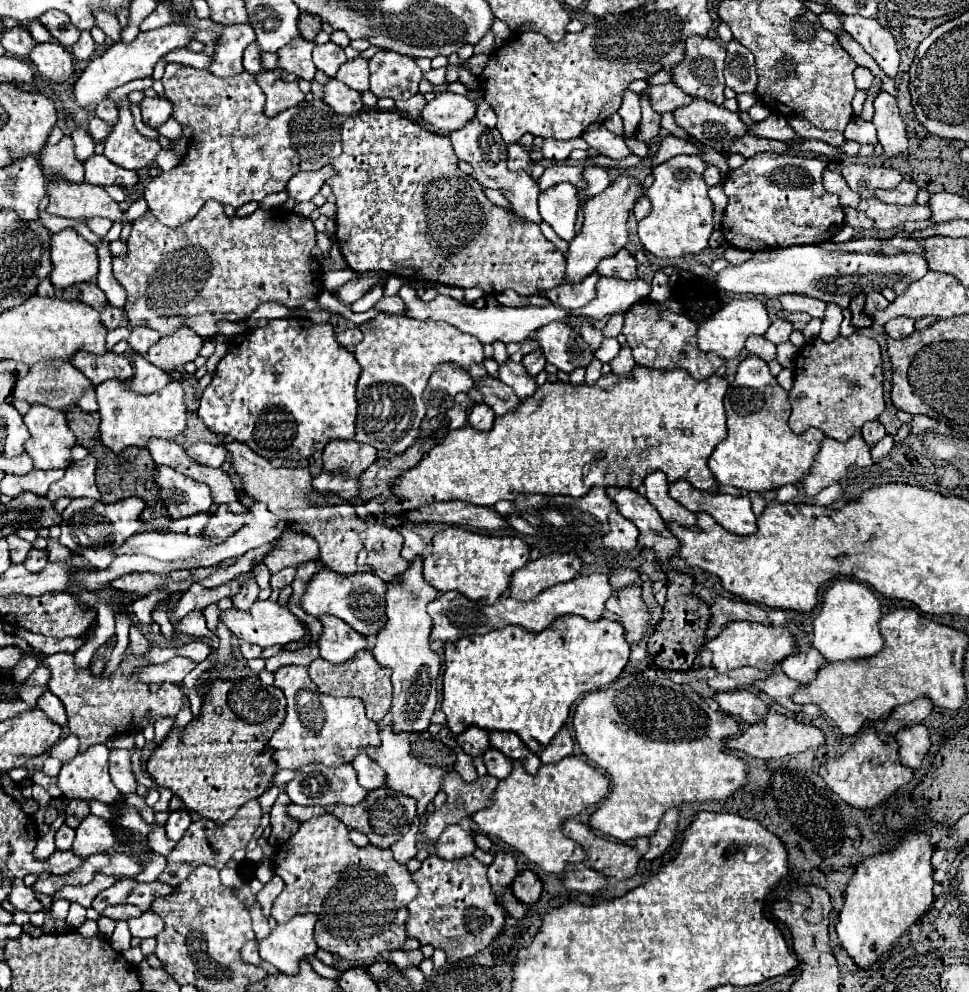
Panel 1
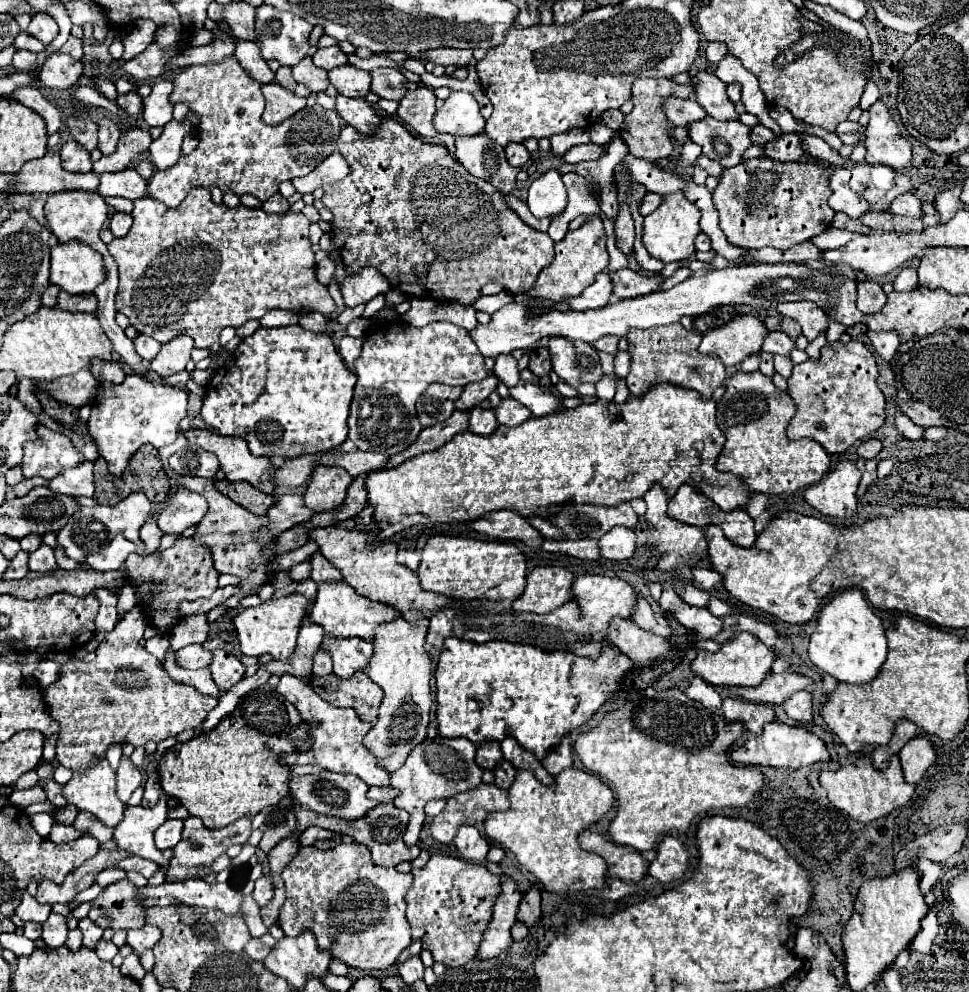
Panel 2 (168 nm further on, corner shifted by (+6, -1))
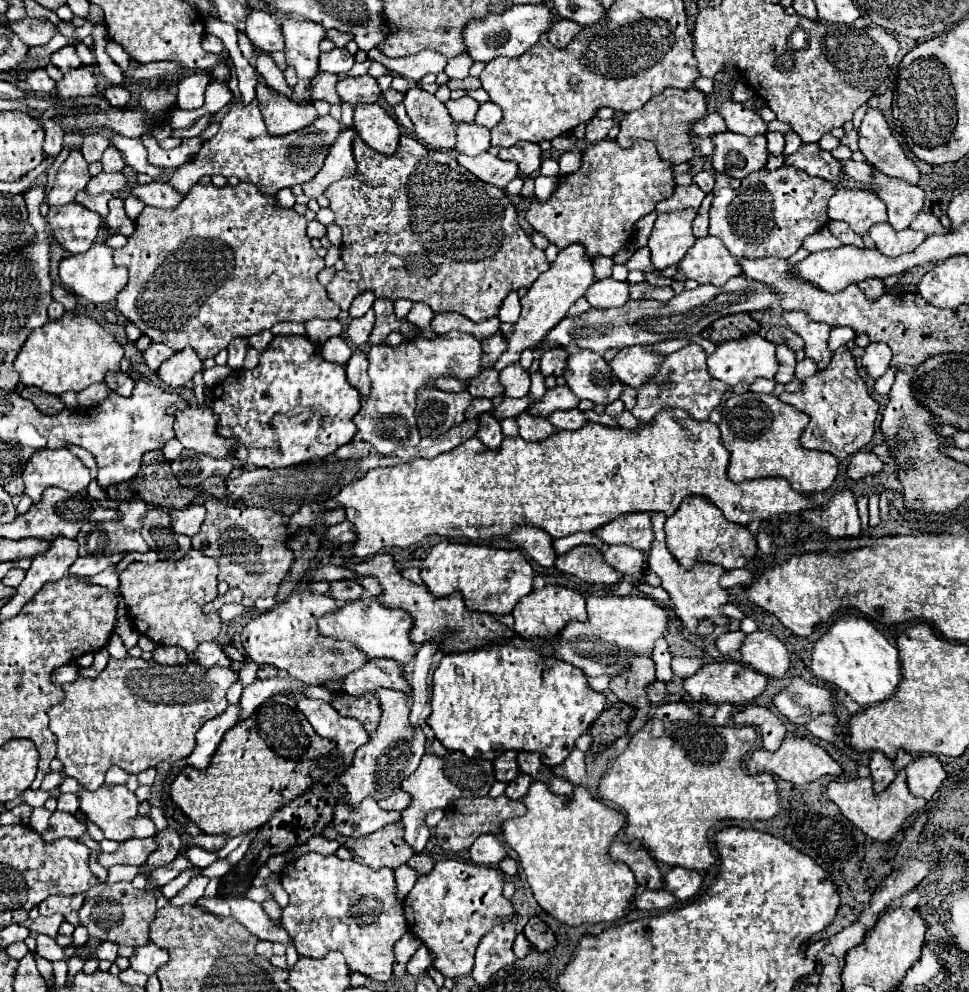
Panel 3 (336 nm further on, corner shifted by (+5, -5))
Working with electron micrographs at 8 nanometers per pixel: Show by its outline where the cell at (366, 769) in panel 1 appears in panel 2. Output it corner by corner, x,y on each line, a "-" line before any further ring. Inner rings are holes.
372,786
368,790
368,798
376,800
376,802
392,802
394,798
398,798
398,790
392,788
392,786
388,786
388,788
376,788
376,786

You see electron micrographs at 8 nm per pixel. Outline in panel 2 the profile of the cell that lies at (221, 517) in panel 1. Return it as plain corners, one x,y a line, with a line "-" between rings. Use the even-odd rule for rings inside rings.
192,536
176,540
176,544
164,552
154,552
148,556
130,554
126,558
126,572
128,580
136,588
136,598
144,610
146,620
164,632
172,630
184,618
178,612
180,602
182,600
192,602
200,596
212,596
212,592
218,588
218,576
220,576
212,566
210,550
-
200,572
206,576
206,580
192,580
192,576

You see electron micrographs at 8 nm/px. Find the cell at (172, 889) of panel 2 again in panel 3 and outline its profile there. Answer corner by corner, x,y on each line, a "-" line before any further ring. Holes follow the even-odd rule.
201,896
195,906
219,916
219,918
235,918
239,924
243,924
251,934
255,934
261,940
269,940
269,942
281,942
281,944
289,944
291,938
287,938
287,932
273,924
271,918
263,912
261,904
251,902
247,898
223,898
223,896
213,896
213,898
205,898

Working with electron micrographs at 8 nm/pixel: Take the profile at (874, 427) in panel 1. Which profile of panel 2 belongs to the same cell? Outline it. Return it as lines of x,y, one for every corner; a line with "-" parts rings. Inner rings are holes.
866,440
866,442
862,442
858,446
856,454
862,456
864,460
872,460
872,458
876,458
880,454
880,450
882,450
882,442
880,440

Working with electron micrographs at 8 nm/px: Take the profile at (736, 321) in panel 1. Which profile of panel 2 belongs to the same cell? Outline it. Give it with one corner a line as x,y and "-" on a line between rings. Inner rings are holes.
740,314
732,322
708,330
702,336
700,354
716,356
724,366
738,366
744,358
762,352
762,342
768,336
768,328
762,320
750,314

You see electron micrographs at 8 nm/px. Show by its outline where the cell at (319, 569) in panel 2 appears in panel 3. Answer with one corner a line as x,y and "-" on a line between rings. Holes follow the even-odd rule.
335,580
329,584
331,584
329,596
337,602
351,602
351,600
361,598
361,594
363,594
363,586
357,584
355,580

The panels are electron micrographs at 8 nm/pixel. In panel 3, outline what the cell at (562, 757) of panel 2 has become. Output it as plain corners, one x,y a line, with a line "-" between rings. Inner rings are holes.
573,748
571,754
557,766
553,766
553,772
559,778
567,778
573,784
581,784
585,778
585,760
583,760
583,752
579,748

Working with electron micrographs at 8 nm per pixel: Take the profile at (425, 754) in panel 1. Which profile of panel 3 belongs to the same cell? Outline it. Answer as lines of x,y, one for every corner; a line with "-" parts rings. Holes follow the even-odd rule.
449,752
445,756
425,754
417,770
401,784
401,788
407,794
411,794
411,804
401,812
401,822
405,828
405,842
411,848
415,848
415,852
421,852
429,840
429,828
425,824
425,816
429,810
447,808
453,800
461,796
469,796
469,798
487,796
493,782
495,782
495,776
493,776
489,760
477,760
477,758
471,760
469,756
463,756
463,752

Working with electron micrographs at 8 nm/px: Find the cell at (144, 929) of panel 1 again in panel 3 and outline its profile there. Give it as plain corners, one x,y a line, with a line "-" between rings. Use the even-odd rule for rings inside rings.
149,942
145,946
135,948
135,952
129,960
131,960
133,970
143,972
143,974
153,974
153,972
157,972
157,968
161,964
165,964
169,960
169,956
167,956
165,948
159,948
157,944

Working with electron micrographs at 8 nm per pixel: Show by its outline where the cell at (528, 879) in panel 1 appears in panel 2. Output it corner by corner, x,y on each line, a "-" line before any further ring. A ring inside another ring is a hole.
532,886
522,902
520,902
520,910
518,910
518,922
526,924
528,928
532,928
536,922
540,920
540,892
536,886

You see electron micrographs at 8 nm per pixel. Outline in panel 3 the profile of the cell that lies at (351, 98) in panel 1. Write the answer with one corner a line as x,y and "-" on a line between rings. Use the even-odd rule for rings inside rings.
357,104
353,114
353,128
369,148
381,154
395,152
399,144
401,130
379,104

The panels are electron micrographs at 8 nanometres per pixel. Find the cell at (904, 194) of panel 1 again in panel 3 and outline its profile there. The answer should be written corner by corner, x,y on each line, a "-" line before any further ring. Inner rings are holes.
921,210
921,212
915,216
915,220
911,222
911,228
913,228
913,230
921,230
921,232
925,232
927,236
929,236
929,234
947,234
947,232
949,232
947,228
941,226
941,222
939,222
939,218
937,218
935,214
929,214
929,212
925,212
925,210

